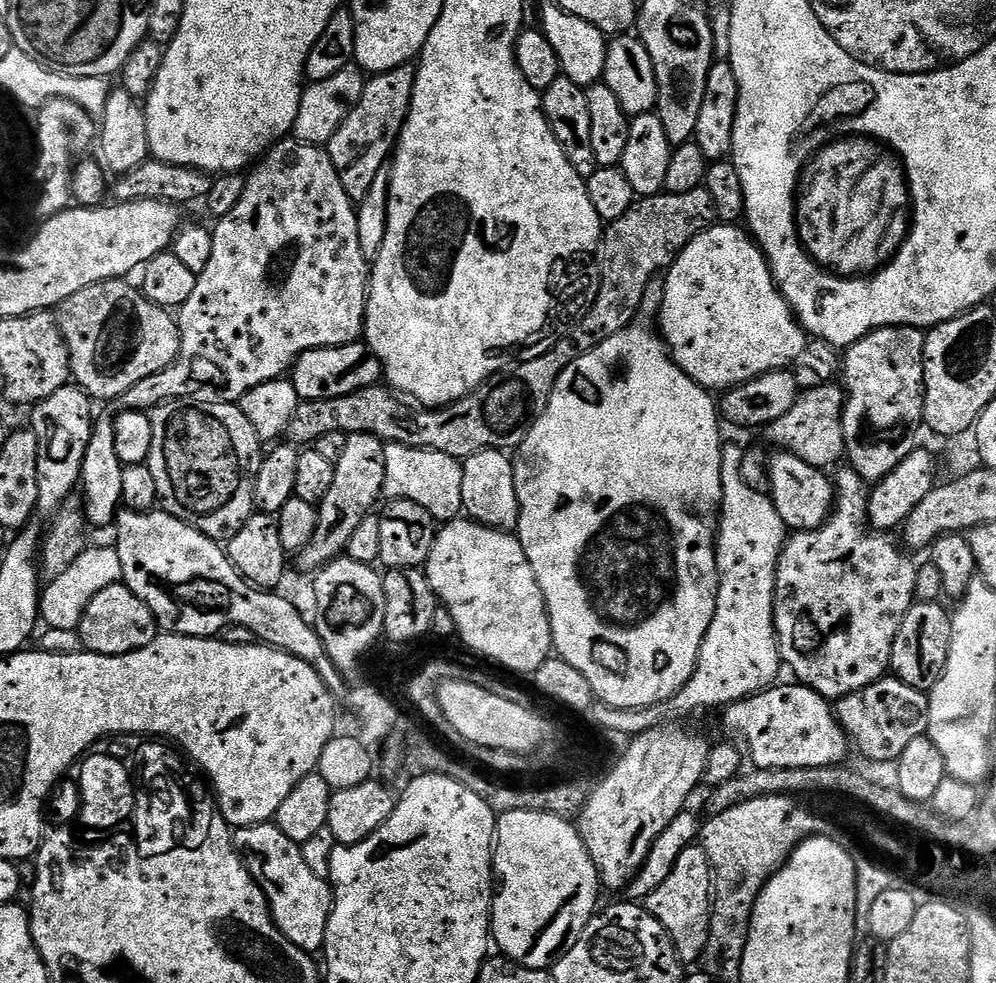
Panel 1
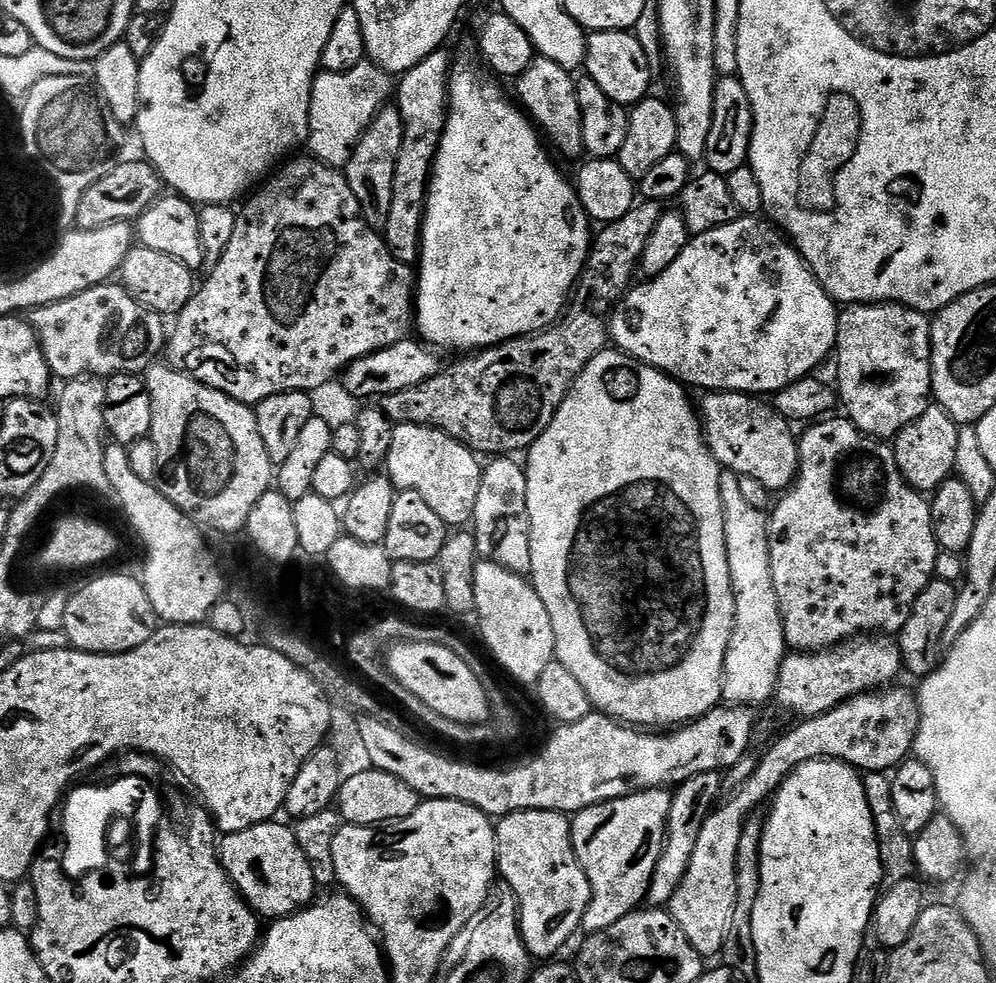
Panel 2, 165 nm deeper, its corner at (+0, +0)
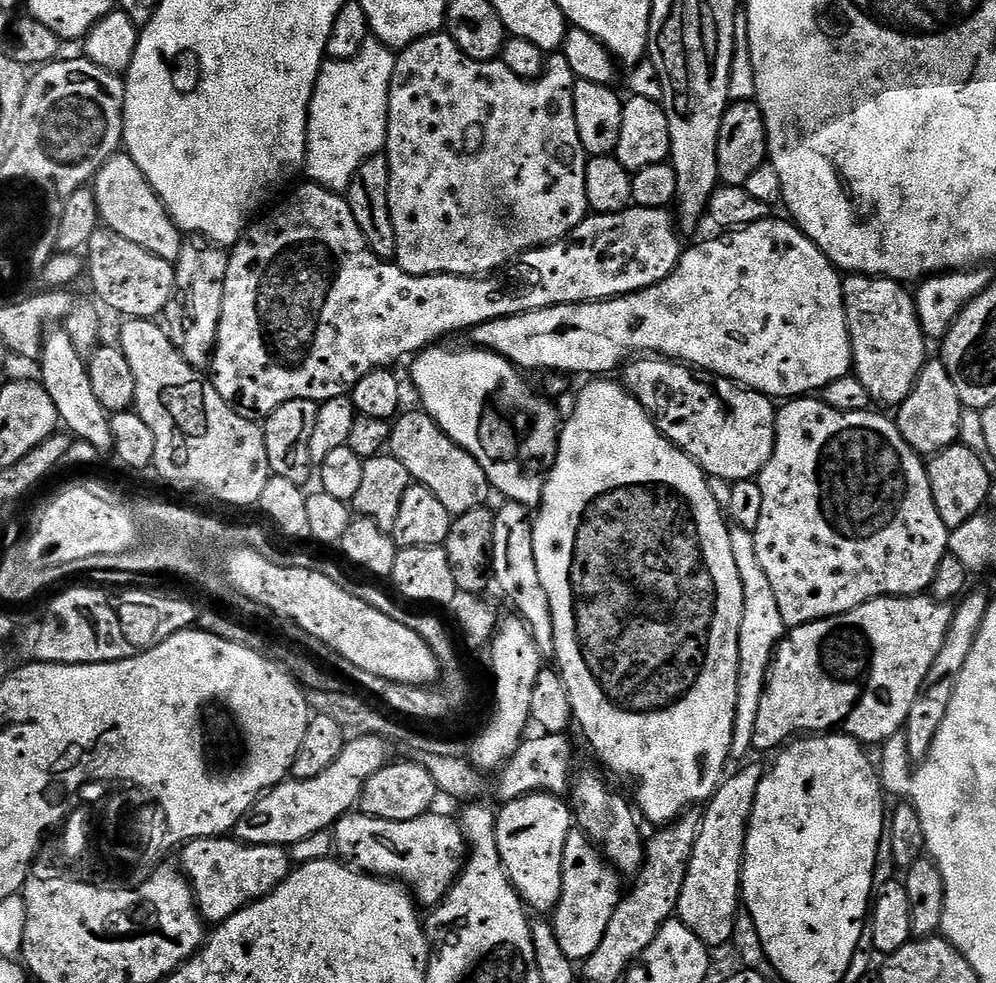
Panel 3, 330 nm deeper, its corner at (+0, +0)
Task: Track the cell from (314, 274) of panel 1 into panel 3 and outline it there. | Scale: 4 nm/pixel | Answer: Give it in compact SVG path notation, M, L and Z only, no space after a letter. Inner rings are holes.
M304 182L304 185L277 210L273 216L265 220L257 219L240 237L239 242L231 249L226 266L226 286L222 298L222 318L218 322L216 347L210 361L210 382L218 390L218 394L234 409L239 416L247 420L263 422L268 419L278 406L295 400L315 400L323 402L339 396L348 396L366 374L373 368L391 369L392 364L399 362L403 356L415 357L425 348L435 345L443 336L451 332L467 333L482 323L480 316L480 291L485 281L467 276L411 276L400 268L400 265L387 260L380 260L370 250L362 230L358 230L358 222L354 222L354 214L350 210L347 199L339 192L322 188L319 184Z

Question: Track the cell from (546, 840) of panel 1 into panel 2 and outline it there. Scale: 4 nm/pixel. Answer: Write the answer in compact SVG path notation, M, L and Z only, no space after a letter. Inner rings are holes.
M526 810L499 817L496 824L496 863L502 880L516 895L520 938L529 957L552 958L581 927L592 887L572 845L572 826L562 812Z

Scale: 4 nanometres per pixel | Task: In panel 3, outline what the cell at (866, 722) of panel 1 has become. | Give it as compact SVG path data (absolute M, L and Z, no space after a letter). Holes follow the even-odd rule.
M751 764L744 766L749 768L744 768L733 776L731 773L712 795L712 799L707 801L686 882L682 886L682 894L676 907L678 919L690 930L694 930L694 934L698 934L700 941L707 944L709 949L731 941L734 926L742 912L740 872L744 868L744 843L748 837L748 819L752 813L756 791L765 773L763 767Z

